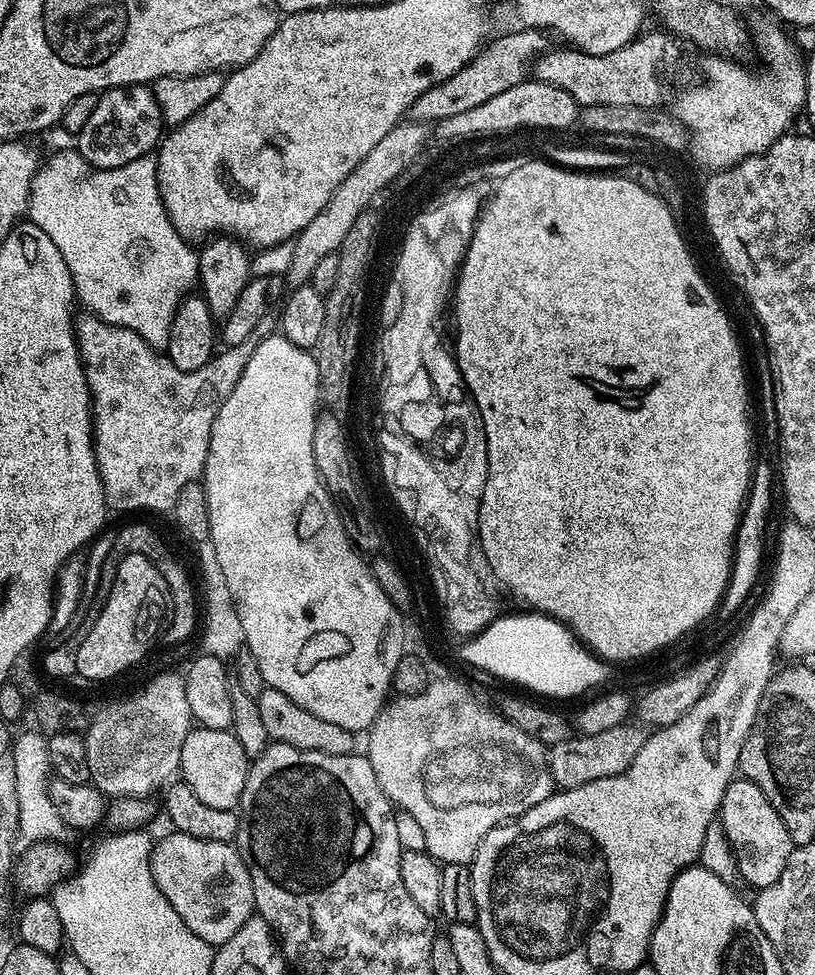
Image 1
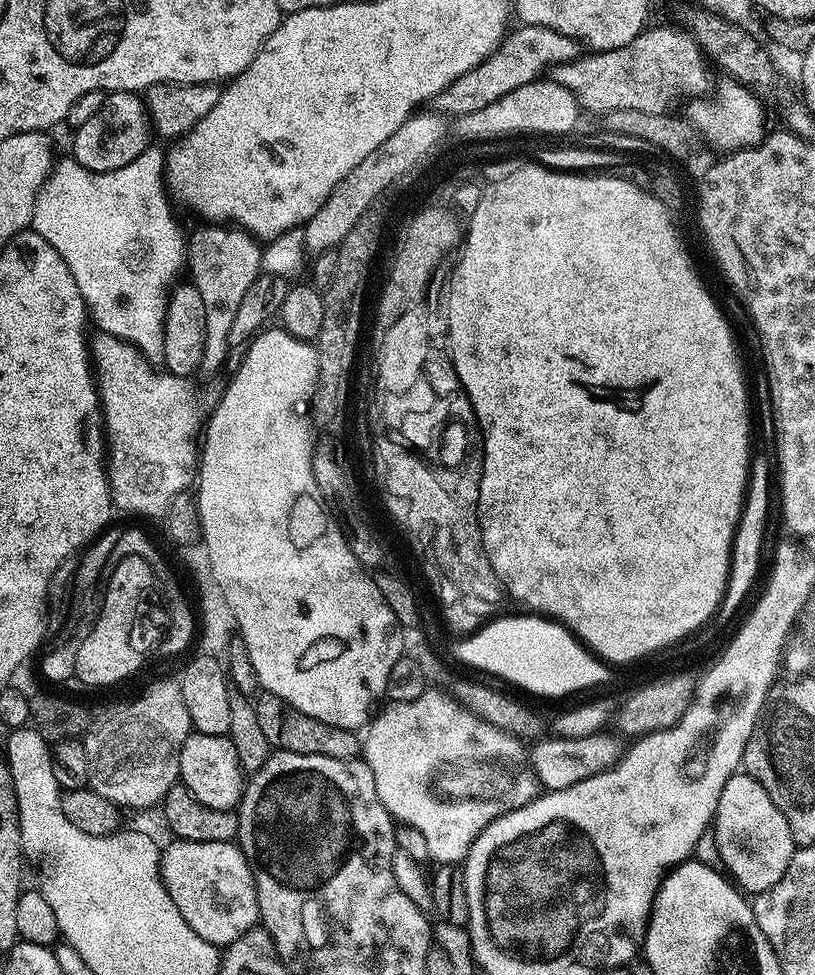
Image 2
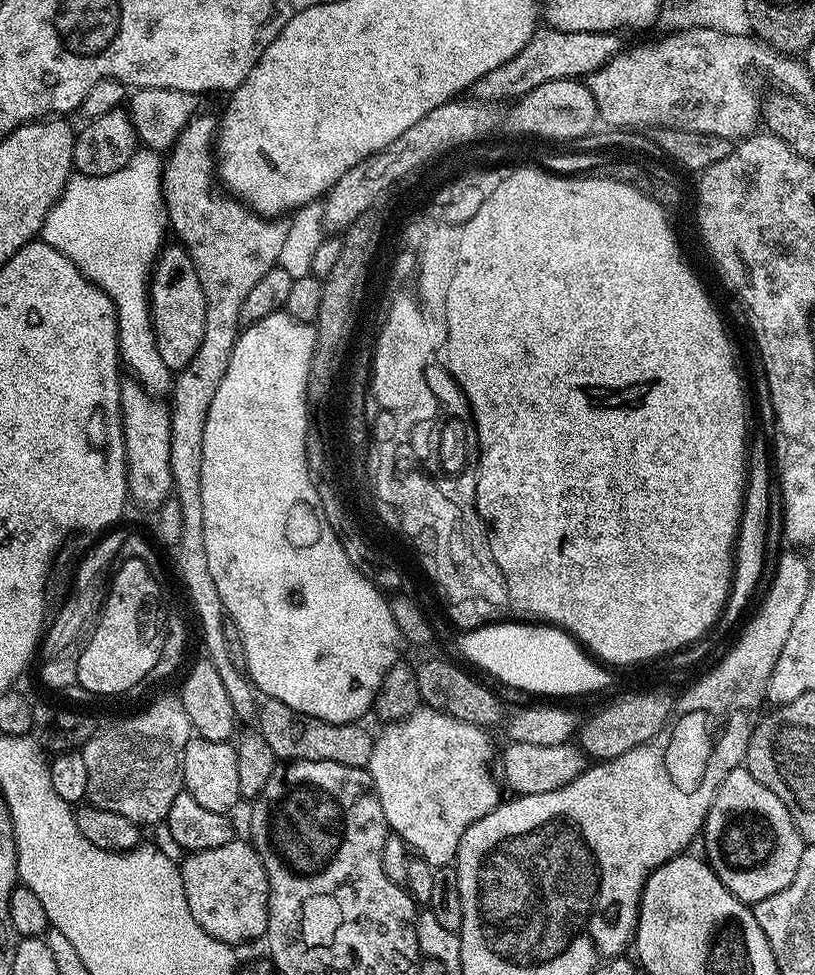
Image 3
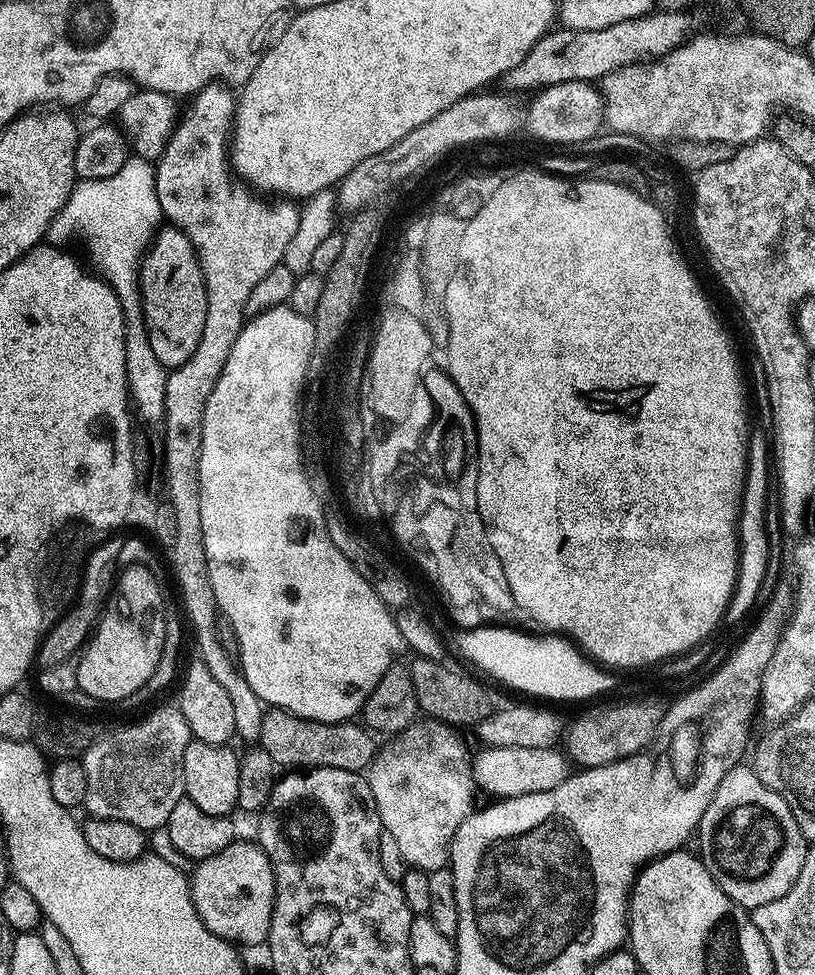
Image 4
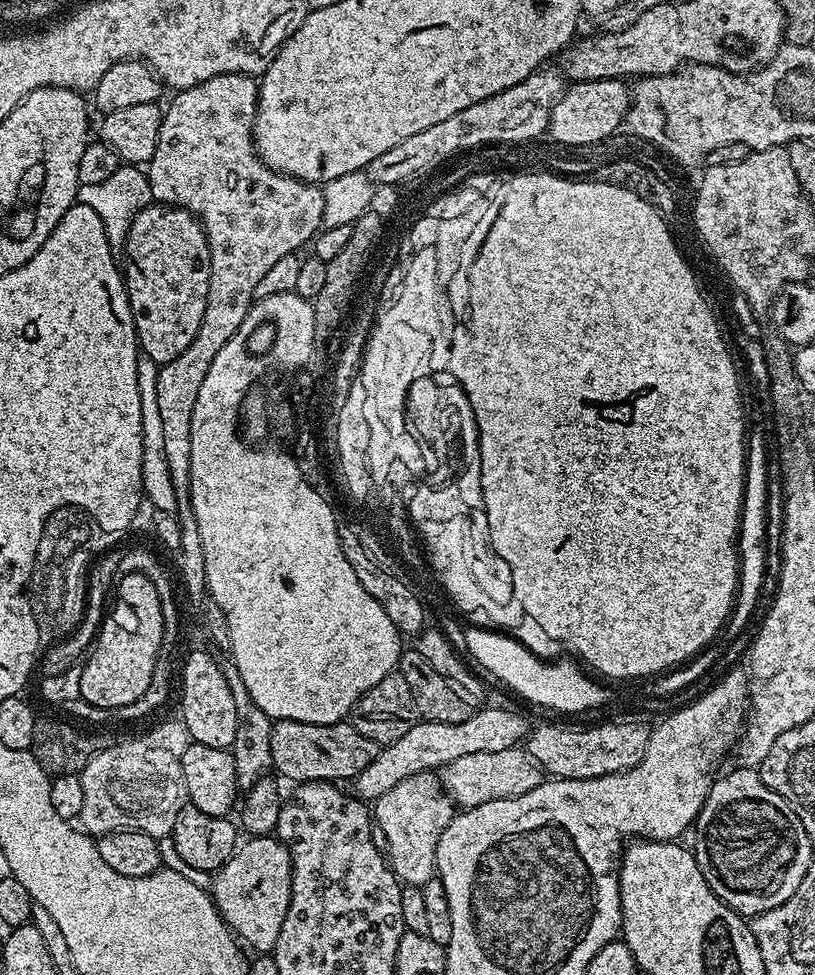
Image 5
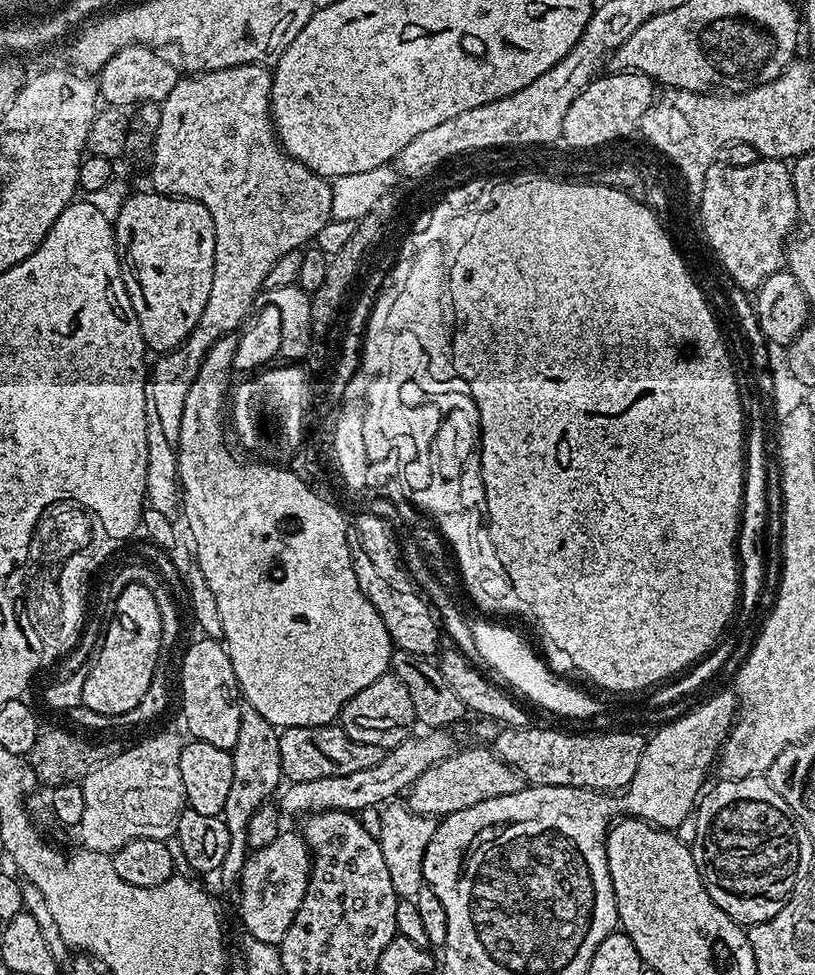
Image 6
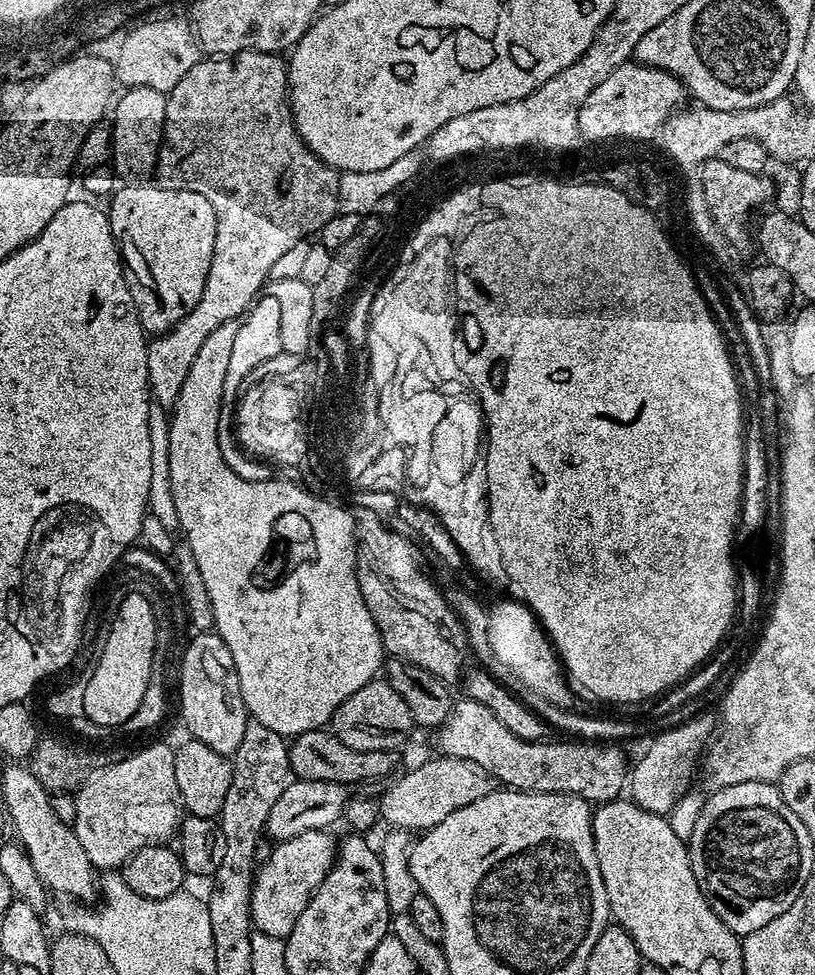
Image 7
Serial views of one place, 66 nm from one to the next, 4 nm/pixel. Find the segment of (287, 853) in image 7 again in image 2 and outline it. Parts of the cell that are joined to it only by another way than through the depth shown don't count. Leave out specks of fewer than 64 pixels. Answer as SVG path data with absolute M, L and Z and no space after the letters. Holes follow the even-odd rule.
M173 839L171 843L169 848L163 849L160 857L160 873L168 893L174 898L174 906L178 906L178 914L186 918L190 930L194 930L198 938L206 938L206 942L217 946L227 946L260 924L258 890L254 874L247 858L242 854L239 843L190 842L177 839Z

